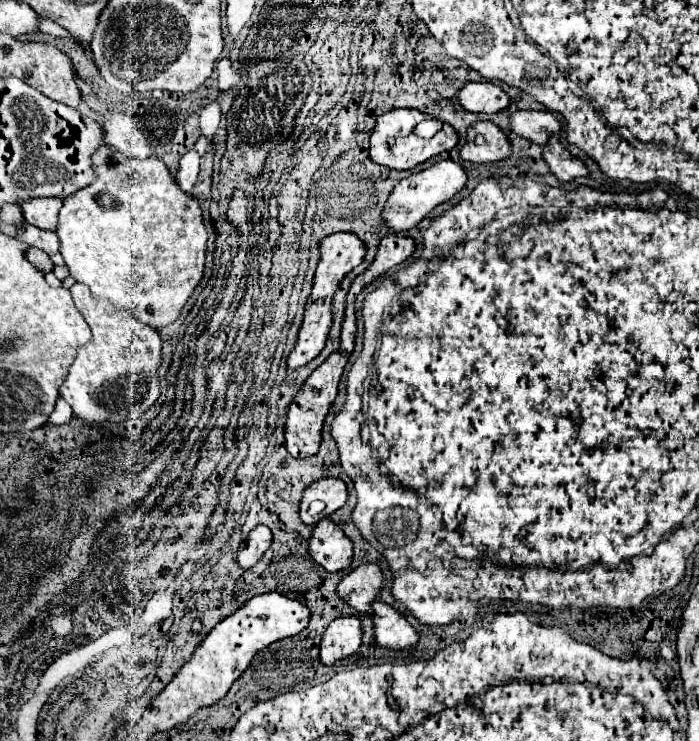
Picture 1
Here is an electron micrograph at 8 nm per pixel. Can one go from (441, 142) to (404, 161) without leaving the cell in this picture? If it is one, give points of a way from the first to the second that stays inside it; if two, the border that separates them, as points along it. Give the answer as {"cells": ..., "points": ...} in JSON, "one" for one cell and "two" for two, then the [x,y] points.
{"cells":"one","points":[[417,156],[404,157]]}

